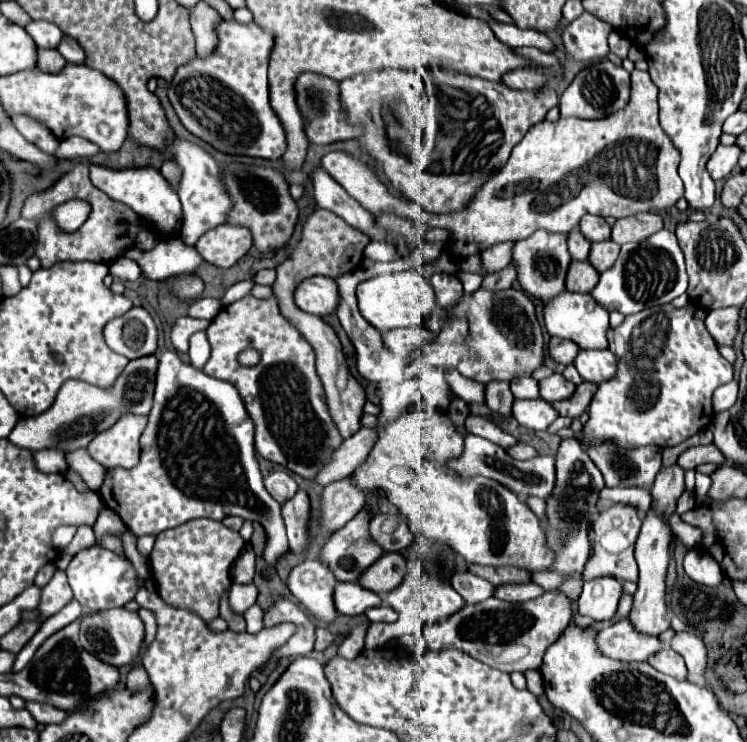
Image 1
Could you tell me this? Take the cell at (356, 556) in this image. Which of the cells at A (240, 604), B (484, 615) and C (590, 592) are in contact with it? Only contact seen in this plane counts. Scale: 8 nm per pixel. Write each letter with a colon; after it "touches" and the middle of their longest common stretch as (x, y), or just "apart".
A: apart
B: apart
C: apart

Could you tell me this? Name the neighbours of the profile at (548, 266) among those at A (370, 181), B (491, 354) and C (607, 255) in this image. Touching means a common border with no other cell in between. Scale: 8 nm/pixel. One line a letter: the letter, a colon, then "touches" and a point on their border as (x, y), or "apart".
A: touches (543, 230)
B: touches (525, 292)
C: apart

